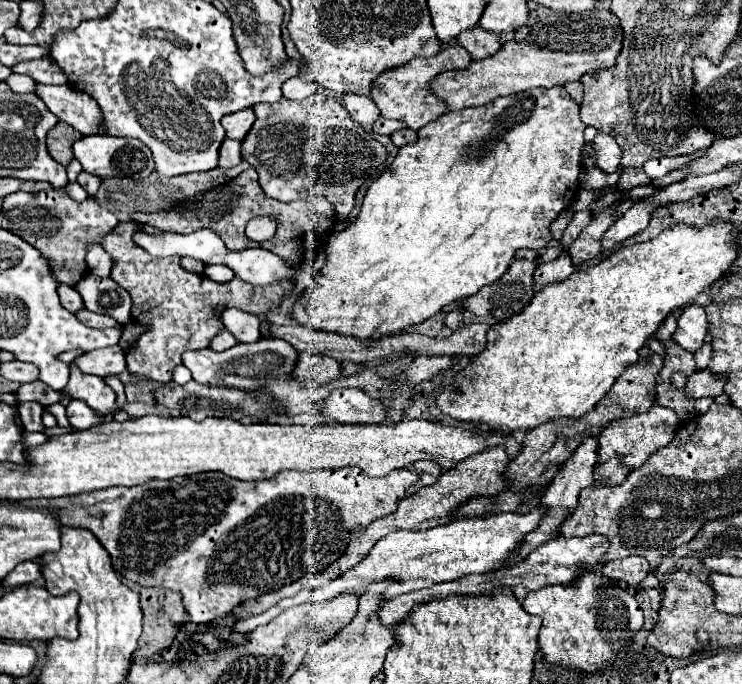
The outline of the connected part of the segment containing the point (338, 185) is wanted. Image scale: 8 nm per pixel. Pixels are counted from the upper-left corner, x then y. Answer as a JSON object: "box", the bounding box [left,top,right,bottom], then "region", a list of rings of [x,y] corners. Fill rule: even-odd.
{"box":[242,93,386,219],"region":[[[314,93],[302,101],[282,97],[276,103],[258,103],[252,109],[256,113],[256,121],[242,141],[242,157],[256,169],[264,193],[270,199],[284,203],[300,201],[312,195],[324,195],[334,205],[338,219],[348,219],[354,209],[354,199],[360,185],[372,171],[376,173],[378,167],[386,163],[386,147],[372,133],[354,123],[336,97],[326,97],[324,93]]]}

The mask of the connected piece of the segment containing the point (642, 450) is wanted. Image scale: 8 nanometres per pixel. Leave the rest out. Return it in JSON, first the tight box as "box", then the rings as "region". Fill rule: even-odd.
{"box":[598,405,678,469],"region":[[[654,405],[648,413],[638,413],[634,417],[624,417],[618,421],[612,421],[612,425],[608,425],[600,435],[598,435],[598,463],[608,461],[610,457],[616,455],[624,455],[622,457],[622,465],[628,469],[636,469],[642,467],[648,459],[648,455],[656,453],[660,447],[664,447],[668,441],[674,439],[678,431],[678,417],[672,409],[664,409],[660,405]]]}

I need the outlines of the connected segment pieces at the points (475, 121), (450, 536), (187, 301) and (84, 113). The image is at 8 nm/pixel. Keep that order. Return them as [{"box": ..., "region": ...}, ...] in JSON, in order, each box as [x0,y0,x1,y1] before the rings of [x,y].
[{"box":[290,87,586,341],"region":[[[552,87],[552,89],[530,89],[526,93],[518,93],[512,97],[500,97],[494,99],[490,105],[482,105],[478,109],[468,111],[448,111],[440,119],[428,123],[418,131],[418,141],[414,145],[400,147],[396,159],[392,161],[392,167],[386,169],[366,191],[360,215],[348,229],[342,229],[334,233],[324,249],[326,263],[320,269],[316,283],[306,289],[306,295],[298,299],[290,311],[290,317],[298,321],[300,325],[306,325],[314,331],[328,331],[338,335],[356,337],[358,341],[372,339],[378,341],[384,335],[398,335],[404,333],[410,325],[418,325],[436,313],[442,311],[442,307],[466,299],[474,293],[478,293],[484,285],[494,283],[504,275],[504,271],[510,267],[514,253],[518,249],[534,249],[540,251],[552,241],[550,225],[558,217],[560,211],[564,211],[572,197],[578,191],[578,173],[582,171],[580,163],[580,147],[584,145],[584,129],[586,125],[580,121],[578,105],[570,99],[564,87]]]},{"box":[234,507,546,633],"region":[[[536,507],[536,511],[530,511],[526,515],[496,513],[496,515],[486,517],[486,519],[464,517],[464,519],[456,519],[454,523],[424,529],[424,531],[394,531],[394,533],[388,533],[388,537],[380,539],[376,543],[376,547],[372,547],[368,557],[364,557],[356,567],[352,567],[350,571],[346,571],[344,575],[340,575],[338,579],[334,579],[326,587],[322,587],[314,593],[312,591],[300,591],[298,595],[282,599],[280,603],[276,603],[274,607],[270,607],[268,611],[260,613],[256,617],[236,621],[234,631],[250,633],[260,625],[270,623],[274,617],[278,617],[284,609],[288,609],[292,605],[326,601],[326,599],[332,599],[332,597],[340,595],[348,587],[380,583],[386,577],[394,579],[394,585],[390,585],[388,591],[386,591],[386,597],[394,599],[396,595],[412,593],[416,589],[426,589],[426,587],[432,587],[434,583],[454,581],[454,579],[460,579],[460,577],[470,575],[470,573],[494,571],[496,567],[506,563],[506,557],[510,555],[510,551],[514,551],[522,543],[524,535],[538,527],[540,519],[544,517],[544,511],[546,511],[546,507]]]},{"box":[102,221,292,383],"region":[[[126,221],[116,227],[106,239],[102,241],[104,249],[114,259],[114,267],[110,277],[130,293],[132,297],[132,317],[138,323],[148,325],[148,333],[140,335],[136,347],[126,353],[126,365],[130,373],[138,373],[156,383],[170,383],[172,371],[182,363],[184,351],[196,351],[210,345],[210,341],[220,333],[222,323],[214,315],[216,305],[236,307],[260,317],[260,331],[268,335],[268,321],[266,311],[280,305],[286,293],[292,291],[292,281],[272,283],[272,287],[252,287],[242,279],[234,277],[230,285],[214,283],[206,275],[188,273],[180,267],[178,257],[158,259],[148,255],[142,247],[132,241],[132,233],[140,231],[138,223]]]},{"box":[36,85,104,135],"region":[[[38,85],[36,93],[60,121],[72,125],[82,135],[94,135],[104,129],[100,107],[90,95],[84,95],[71,86],[55,85]]]}]

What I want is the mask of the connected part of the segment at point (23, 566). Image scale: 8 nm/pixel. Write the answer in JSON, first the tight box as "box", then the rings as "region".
{"box":[2,561,40,587],"region":[[[24,561],[18,563],[14,571],[10,571],[2,579],[2,587],[14,587],[14,585],[28,585],[34,583],[40,577],[40,563],[38,561]]]}

